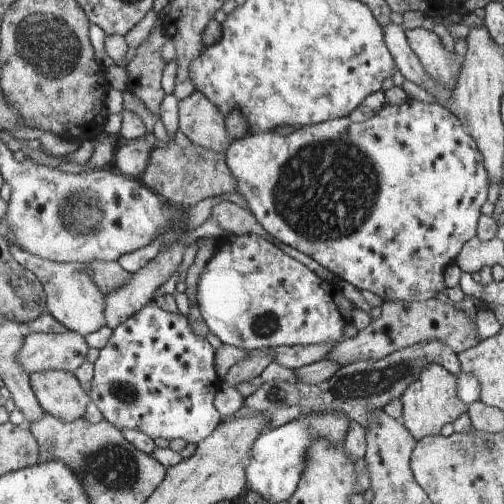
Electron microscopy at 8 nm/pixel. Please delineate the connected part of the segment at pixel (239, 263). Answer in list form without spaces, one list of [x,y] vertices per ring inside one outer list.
[[[230,235],[219,241],[218,250],[205,266],[198,285],[197,304],[210,332],[227,345],[247,351],[280,345],[336,344],[345,338],[345,326],[352,324],[353,305],[337,284],[324,281],[305,263],[286,254],[262,236]]]

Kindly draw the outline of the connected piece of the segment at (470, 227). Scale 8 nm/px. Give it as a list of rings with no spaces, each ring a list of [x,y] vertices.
[[[408,98],[406,102],[399,105],[382,105],[382,110],[365,122],[352,122],[348,116],[345,116],[303,126],[288,136],[275,132],[253,135],[248,132],[239,139],[233,138],[225,153],[229,169],[233,177],[237,179],[238,193],[246,200],[249,210],[271,236],[306,256],[314,258],[330,272],[334,272],[342,280],[347,280],[359,290],[370,290],[378,294],[383,301],[418,302],[430,300],[438,296],[440,292],[446,291],[445,269],[450,263],[455,262],[464,244],[472,236],[476,236],[476,222],[480,218],[480,208],[488,194],[488,178],[484,172],[485,158],[476,140],[468,134],[457,115],[438,103],[428,103],[412,98]]]

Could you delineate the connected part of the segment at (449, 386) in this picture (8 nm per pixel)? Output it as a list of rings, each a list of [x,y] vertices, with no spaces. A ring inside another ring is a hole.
[[[430,363],[418,374],[418,378],[404,390],[401,396],[402,422],[410,434],[419,441],[422,438],[440,435],[446,424],[452,424],[463,413],[469,410],[458,398],[458,378],[446,370],[442,364]]]

